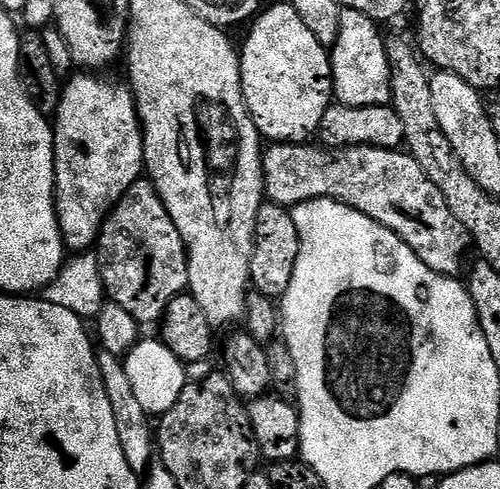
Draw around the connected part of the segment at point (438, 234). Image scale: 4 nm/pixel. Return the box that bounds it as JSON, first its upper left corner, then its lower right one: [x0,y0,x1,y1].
[263,143,470,277]

